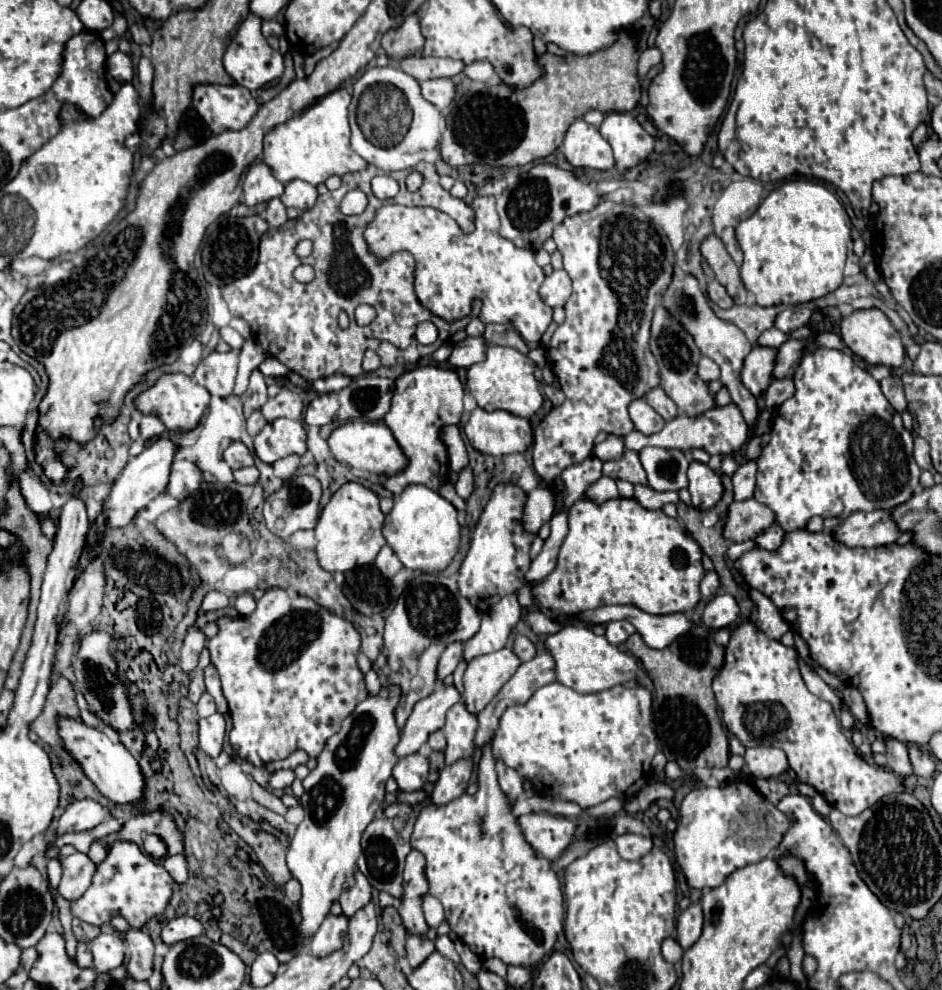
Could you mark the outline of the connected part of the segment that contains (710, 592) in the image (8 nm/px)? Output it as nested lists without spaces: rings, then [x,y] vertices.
[[[708,572],[700,584],[700,594],[704,598],[712,598],[716,594],[716,590],[720,588],[720,578],[716,572]]]

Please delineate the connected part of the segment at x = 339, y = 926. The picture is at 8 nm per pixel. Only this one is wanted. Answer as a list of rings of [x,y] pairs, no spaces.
[[[328,914],[326,920],[322,922],[320,930],[314,934],[314,938],[310,942],[310,954],[324,958],[324,956],[336,952],[336,948],[342,948],[346,934],[348,934],[348,918]]]

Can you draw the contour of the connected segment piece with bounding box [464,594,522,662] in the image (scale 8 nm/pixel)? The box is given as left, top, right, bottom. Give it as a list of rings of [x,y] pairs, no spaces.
[[[504,596],[498,604],[494,604],[484,616],[482,626],[468,642],[464,642],[464,660],[470,662],[472,658],[488,652],[496,652],[508,644],[510,632],[516,628],[520,620],[522,606],[518,604],[518,596]]]

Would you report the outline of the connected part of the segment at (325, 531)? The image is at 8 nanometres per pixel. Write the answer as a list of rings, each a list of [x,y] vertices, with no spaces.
[[[348,482],[344,484],[324,506],[318,524],[314,528],[318,546],[316,556],[324,570],[328,572],[348,572],[356,566],[364,566],[374,562],[380,548],[386,544],[382,536],[382,522],[384,514],[378,506],[378,496],[364,488],[362,484]]]

